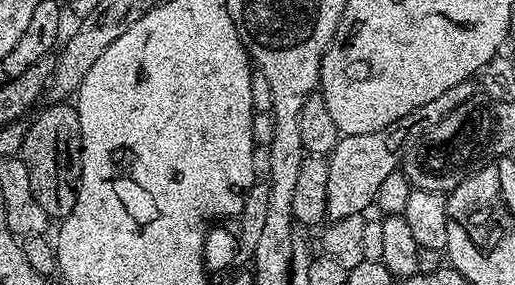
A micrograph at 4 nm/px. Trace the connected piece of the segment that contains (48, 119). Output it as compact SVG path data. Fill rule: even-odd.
M67 101L45 107L40 115L37 113L31 119L33 122L27 123L28 131L19 157L26 164L26 172L30 172L30 188L34 188L38 204L42 204L49 219L63 220L74 208L80 187L80 117L75 105Z

